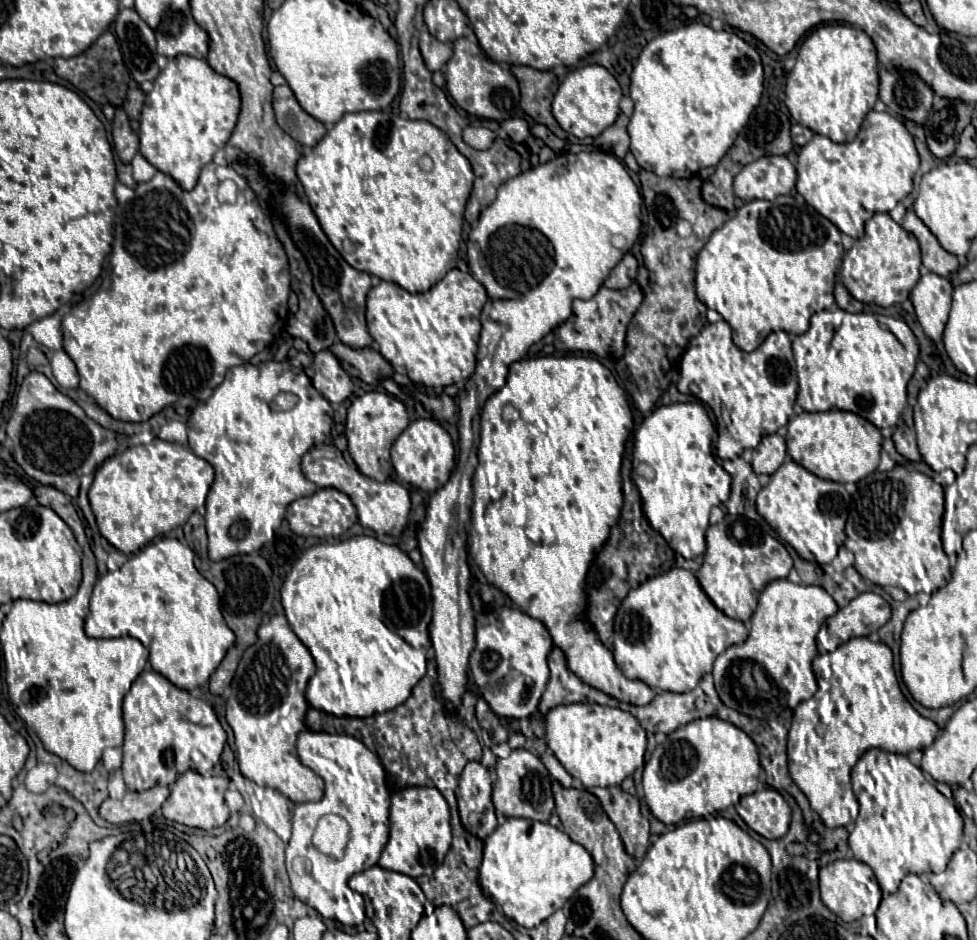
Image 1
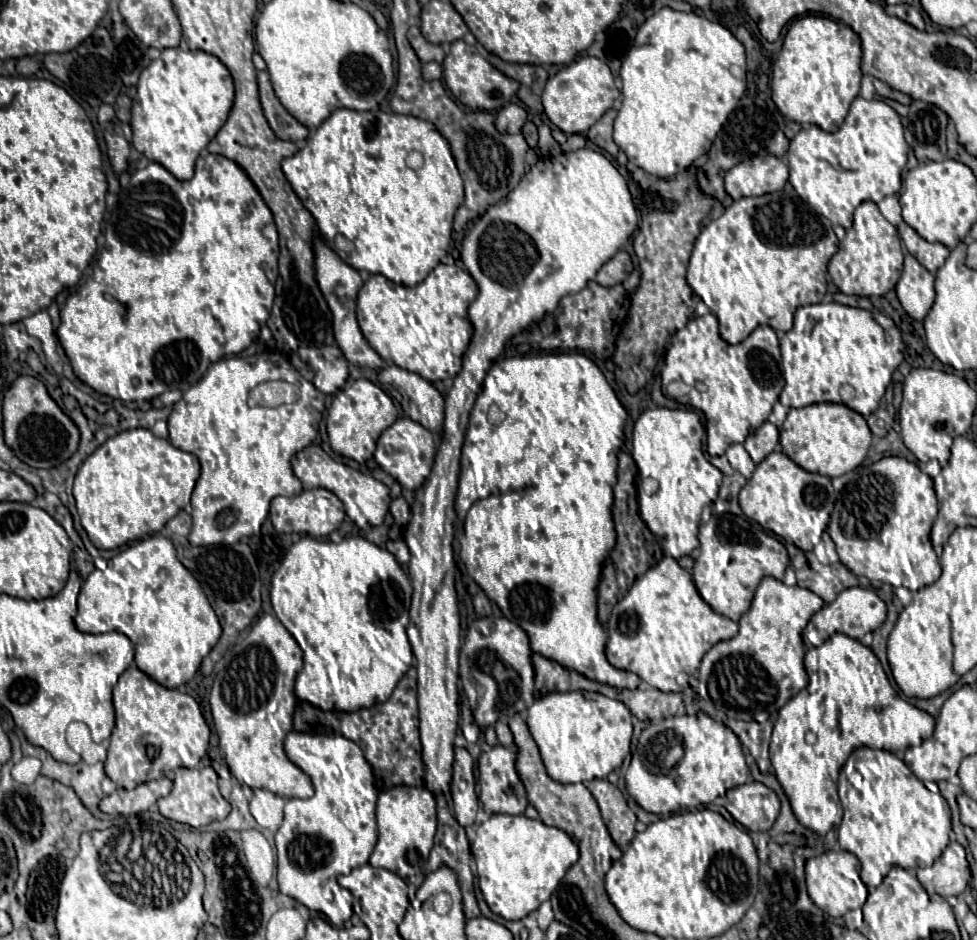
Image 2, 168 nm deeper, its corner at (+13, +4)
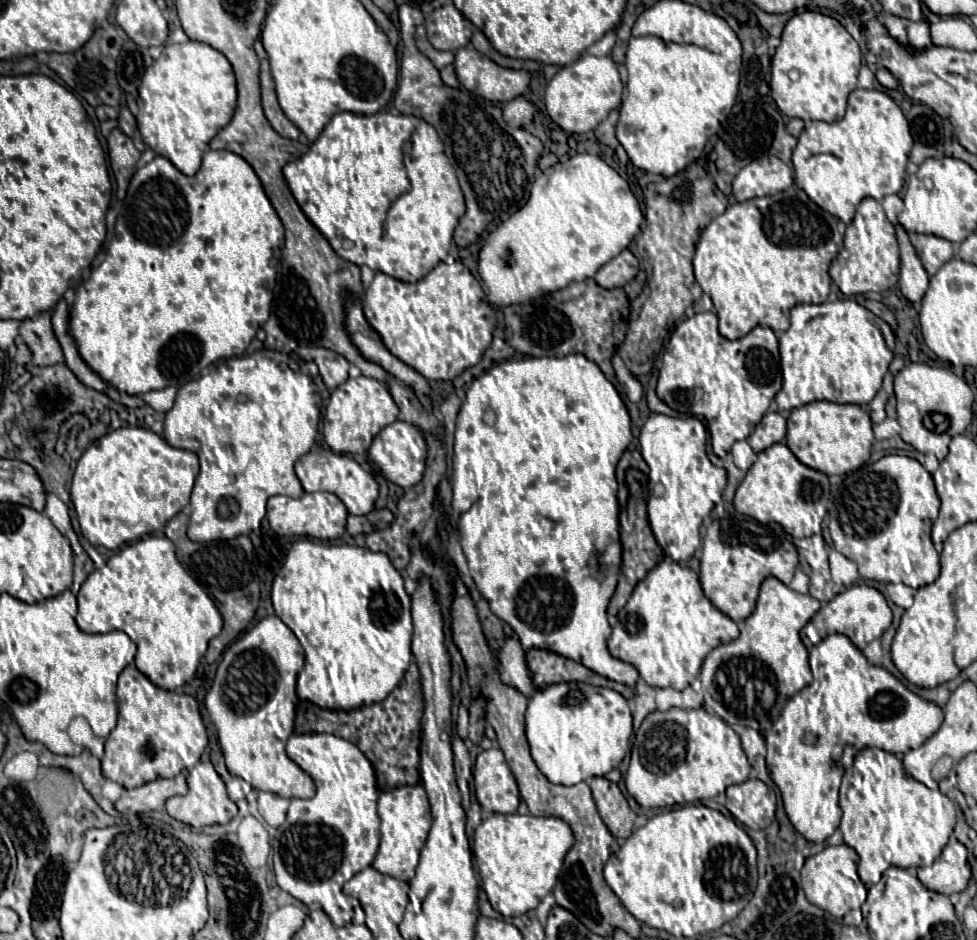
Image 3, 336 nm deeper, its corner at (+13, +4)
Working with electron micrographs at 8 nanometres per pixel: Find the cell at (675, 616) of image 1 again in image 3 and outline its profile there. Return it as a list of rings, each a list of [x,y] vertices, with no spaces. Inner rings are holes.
[[[664,558],[638,582],[626,606],[618,612],[608,650],[614,658],[632,664],[646,684],[684,690],[708,652],[736,638],[738,626],[704,596],[698,574],[672,558]]]

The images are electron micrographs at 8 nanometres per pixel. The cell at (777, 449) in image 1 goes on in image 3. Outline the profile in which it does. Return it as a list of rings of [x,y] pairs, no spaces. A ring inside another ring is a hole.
[[[768,412],[758,422],[754,432],[748,436],[748,444],[752,446],[754,452],[762,452],[772,444],[782,442],[784,436],[786,436],[786,418],[778,412]]]

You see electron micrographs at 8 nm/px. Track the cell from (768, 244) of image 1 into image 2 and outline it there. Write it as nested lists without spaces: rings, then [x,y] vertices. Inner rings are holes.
[[[792,188],[764,194],[758,198],[740,198],[724,210],[718,220],[712,220],[696,238],[686,280],[690,288],[704,300],[720,322],[720,336],[728,344],[740,344],[756,326],[770,326],[788,332],[796,308],[820,302],[826,296],[826,266],[838,250],[838,238],[832,224],[816,214]]]

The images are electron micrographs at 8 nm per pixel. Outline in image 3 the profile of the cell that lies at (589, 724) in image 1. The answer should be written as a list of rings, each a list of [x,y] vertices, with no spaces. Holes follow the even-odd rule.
[[[562,682],[538,690],[526,708],[526,738],[538,770],[552,782],[574,786],[618,768],[630,748],[632,712],[628,700],[610,688]]]

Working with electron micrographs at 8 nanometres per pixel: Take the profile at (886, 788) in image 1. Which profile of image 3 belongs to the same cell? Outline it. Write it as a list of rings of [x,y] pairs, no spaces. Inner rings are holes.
[[[864,748],[858,752],[852,770],[843,775],[839,805],[842,808],[840,832],[844,842],[860,856],[858,876],[866,886],[876,884],[890,866],[911,868],[912,876],[917,878],[919,867],[930,866],[940,856],[956,825],[954,802],[940,790],[930,790],[914,780],[894,754],[880,748]]]

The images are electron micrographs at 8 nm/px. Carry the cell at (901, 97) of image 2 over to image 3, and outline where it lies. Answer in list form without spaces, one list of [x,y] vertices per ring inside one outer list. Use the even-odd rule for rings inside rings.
[[[878,66],[878,70],[876,70],[876,78],[878,78],[878,82],[884,86],[884,88],[896,88],[898,86],[898,80],[894,78],[894,74],[890,74],[890,70],[886,70],[886,68],[882,68],[882,66]]]

